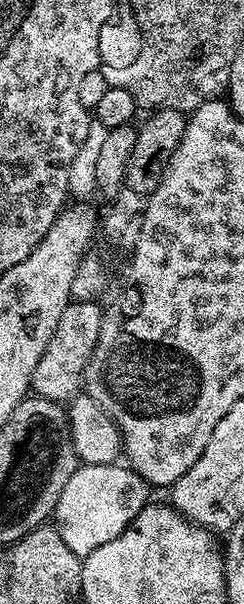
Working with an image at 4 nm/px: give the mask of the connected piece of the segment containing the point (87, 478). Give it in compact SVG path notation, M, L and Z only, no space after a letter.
M123 463L113 465L80 464L69 475L69 483L65 483L65 491L61 491L61 499L57 499L57 507L53 514L54 528L59 530L61 539L65 539L65 547L73 551L79 558L85 558L101 543L109 543L109 539L117 539L121 531L131 525L133 519L149 504L149 486L141 475Z

